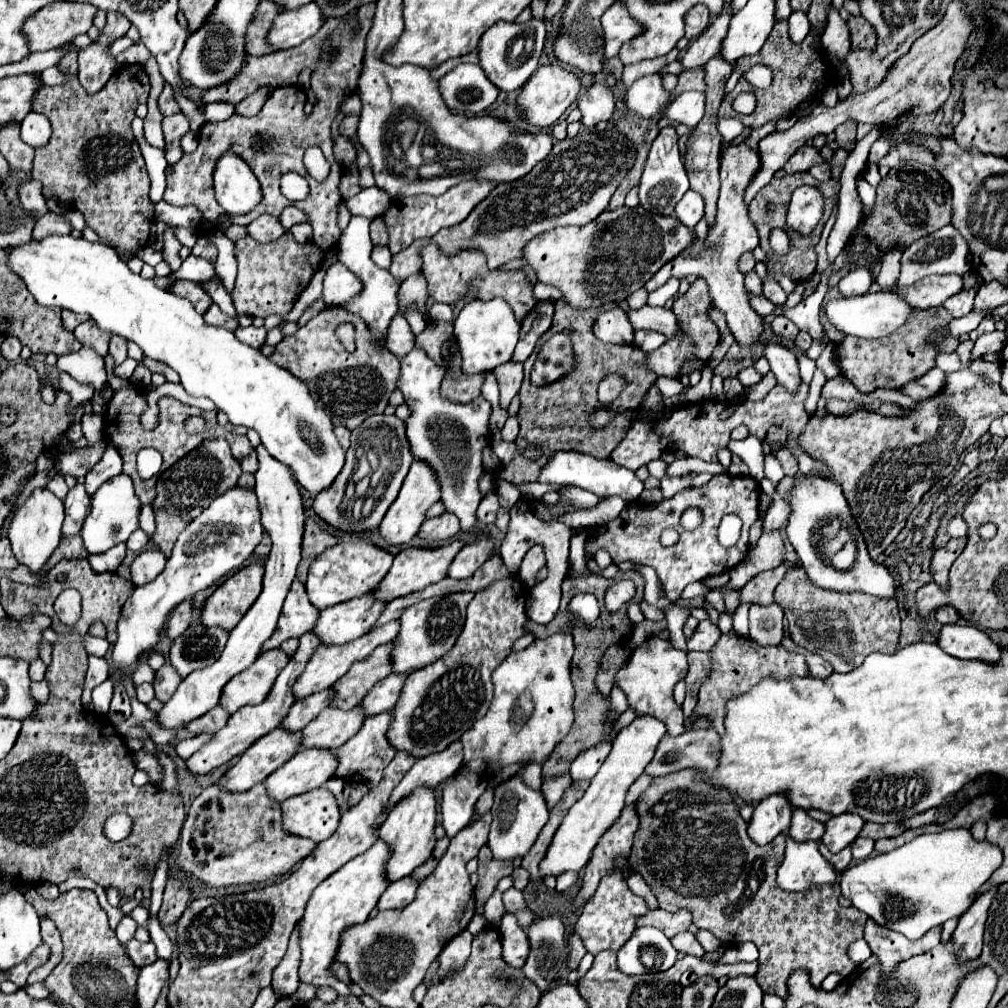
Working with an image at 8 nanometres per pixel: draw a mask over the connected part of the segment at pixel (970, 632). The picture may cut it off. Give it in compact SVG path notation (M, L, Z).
M944 625L938 645L958 659L976 659L990 665L1000 659L1000 647L984 631L972 625Z

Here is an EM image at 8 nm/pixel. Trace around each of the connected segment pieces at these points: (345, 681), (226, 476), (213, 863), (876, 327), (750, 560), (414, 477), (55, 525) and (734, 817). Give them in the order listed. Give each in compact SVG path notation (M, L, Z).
M386 643L374 649L370 657L354 663L354 667L350 667L350 671L346 671L346 675L330 687L334 693L330 705L340 707L344 711L356 707L376 681L390 675L390 651L392 643Z
M222 437L206 439L204 443L200 443L200 447L184 455L184 459L176 461L170 469L160 473L156 483L158 495L152 503L152 509L156 515L156 533L152 537L154 545L160 547L160 551L168 557L178 539L178 533L196 515L200 515L202 509L214 501L214 497L222 495L228 487L236 487L240 475L242 475L240 463L232 457L228 441Z
M262 783L254 785L244 793L226 793L216 785L204 789L188 809L184 827L180 831L180 855L176 867L186 873L186 879L198 879L204 887L220 889L230 885L252 885L252 883L274 883L276 879L288 875L292 867L308 857L318 843L304 837L286 835L282 831L282 811L276 801L266 795Z
M878 291L878 293L860 295L860 297L830 299L830 301L826 301L824 311L826 311L828 321L840 333L862 337L862 339L880 339L880 337L886 337L892 331L896 331L914 309L906 301L902 301L896 291Z
M778 531L762 533L762 537L758 539L758 545L748 551L746 559L742 559L742 563L738 563L734 571L730 571L728 587L738 591L758 573L778 567L782 563L782 557L784 557L784 545L782 545L780 533Z
M414 461L408 475L406 475L406 479L404 479L400 495L390 505L390 511L386 513L386 517L382 519L382 523L378 527L380 537L384 537L384 541L388 545L408 545L412 541L412 537L418 533L422 521L426 519L426 511L436 501L440 501L440 485L438 485L438 481L434 477L434 471L426 463Z
M46 487L42 489L34 489L32 495L20 505L20 509L16 511L12 523L10 523L10 529L6 533L6 537L10 539L12 543L12 549L14 549L14 555L16 559L30 567L32 573L38 573L40 567L48 561L48 557L52 555L52 551L58 547L58 539L60 539L60 527L62 527L62 521L64 521L64 505L62 501L50 493Z
M682 769L664 777L654 777L650 787L638 797L636 813L640 819L638 833L634 835L632 855L628 859L628 869L622 869L624 879L630 871L638 871L652 893L658 897L660 907L674 913L678 909L688 909L692 913L692 923L704 927L716 935L726 945L752 941L758 951L758 985L764 993L774 993L786 997L786 979L796 967L806 967L810 971L810 981L820 989L824 977L832 971L848 975L854 971L854 963L848 959L846 949L852 941L862 939L866 915L854 907L840 907L838 887L814 887L814 891L786 893L776 883L776 871L782 863L786 835L778 835L772 843L760 847L748 839L748 823L740 817L734 797L728 791L714 789L706 783L694 779L692 769Z

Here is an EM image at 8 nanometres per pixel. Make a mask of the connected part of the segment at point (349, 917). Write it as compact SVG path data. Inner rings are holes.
M376 841L366 853L354 857L352 861L348 861L344 867L340 867L336 873L332 873L328 879L324 879L310 895L308 903L306 903L306 911L302 915L302 919L298 921L298 929L300 929L300 951L302 951L302 959L300 959L300 967L298 967L298 977L300 983L310 983L314 987L320 985L332 985L338 989L340 995L364 995L360 987L351 989L346 983L342 983L336 975L330 973L332 963L336 961L336 951L338 951L338 939L342 937L342 931L364 923L370 915L370 911L376 907L378 897L386 891L388 881L384 875L384 865L390 857L390 849L384 841Z

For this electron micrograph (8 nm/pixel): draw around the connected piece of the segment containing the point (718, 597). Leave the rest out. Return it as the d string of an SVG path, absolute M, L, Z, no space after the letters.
M718 589L708 591L708 593L706 593L706 603L708 603L710 607L714 607L718 613L730 613L730 611L726 611L726 607L724 607L722 593L724 593L724 591L718 591Z

